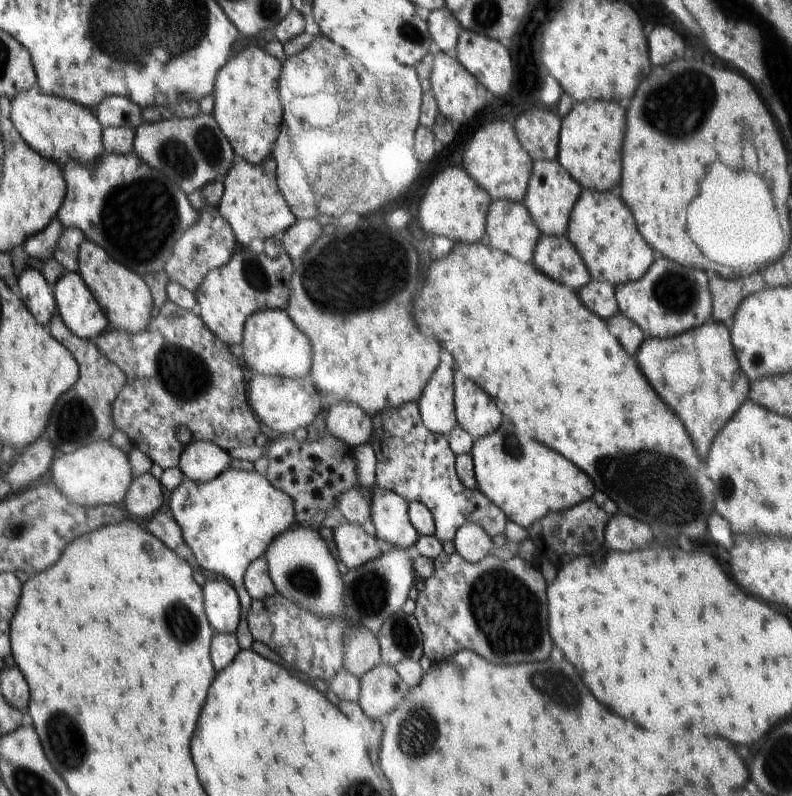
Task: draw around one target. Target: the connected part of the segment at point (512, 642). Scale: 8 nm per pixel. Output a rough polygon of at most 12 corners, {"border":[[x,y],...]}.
{"border":[[518,555],[434,560],[414,618],[433,662],[550,656],[546,580]]}

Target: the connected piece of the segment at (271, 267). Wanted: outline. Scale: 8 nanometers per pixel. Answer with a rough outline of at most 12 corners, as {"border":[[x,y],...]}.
{"border":[[238,246],[195,292],[218,340],[246,319],[286,310],[293,264]]}

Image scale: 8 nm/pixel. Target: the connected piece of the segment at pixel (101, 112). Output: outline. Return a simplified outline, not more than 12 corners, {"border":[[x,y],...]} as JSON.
{"border":[[106,95],[93,111],[103,128],[136,130],[141,107]]}

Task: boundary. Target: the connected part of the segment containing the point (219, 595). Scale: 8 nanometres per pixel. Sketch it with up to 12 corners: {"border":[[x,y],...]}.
{"border":[[225,580],[202,586],[204,614],[216,634],[235,634],[240,601]]}

